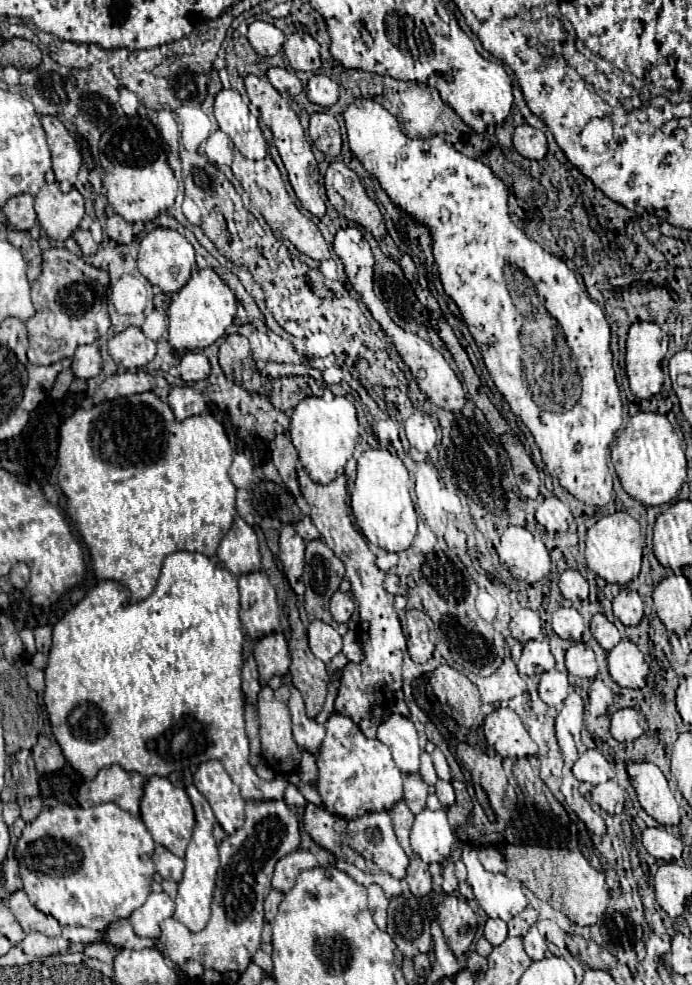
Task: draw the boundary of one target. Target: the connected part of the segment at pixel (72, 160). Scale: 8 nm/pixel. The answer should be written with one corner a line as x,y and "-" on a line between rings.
41,117
53,159
53,173
63,193
71,191
81,167
81,155
75,139
57,117

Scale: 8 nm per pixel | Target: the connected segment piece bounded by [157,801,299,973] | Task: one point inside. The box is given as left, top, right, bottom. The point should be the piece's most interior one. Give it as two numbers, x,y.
233,934

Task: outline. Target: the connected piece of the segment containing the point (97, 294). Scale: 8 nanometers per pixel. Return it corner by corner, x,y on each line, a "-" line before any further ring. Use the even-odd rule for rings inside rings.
51,247
43,251
43,271
31,287
35,315
27,321
29,351
27,357
33,365
51,365
65,357
73,357
79,345
93,343
109,329
107,313
109,275
95,269
67,249

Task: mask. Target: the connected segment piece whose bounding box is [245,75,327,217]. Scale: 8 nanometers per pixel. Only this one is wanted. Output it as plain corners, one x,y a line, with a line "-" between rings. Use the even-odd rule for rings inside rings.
247,75
245,79
245,89
247,89
247,95
251,99
253,105
257,105
259,113
261,113
261,119
263,123
271,129
273,133
273,143
285,163
285,169
287,169
287,175
289,175
289,181
291,181
291,187
297,195
297,199
301,201
301,207
311,211
313,215
317,217
323,217
325,215
325,201
321,199
319,195
319,167
317,167
317,161
313,157
313,151
311,151
311,145
309,141
305,139
305,133
303,133
303,127
299,123
299,117
297,113
291,109
291,105
287,103
285,97
281,97
273,85
265,79
265,77
255,77
255,75

